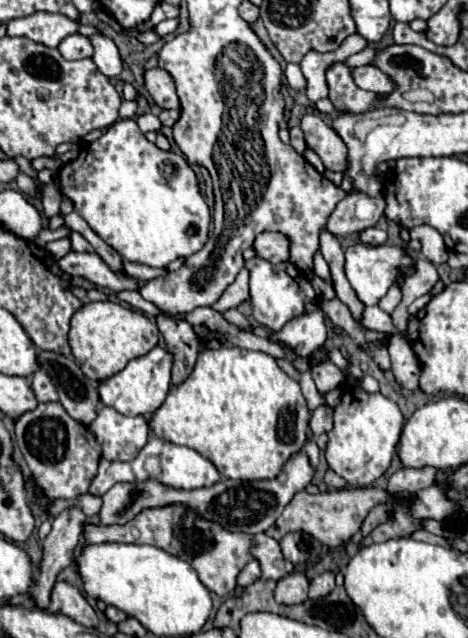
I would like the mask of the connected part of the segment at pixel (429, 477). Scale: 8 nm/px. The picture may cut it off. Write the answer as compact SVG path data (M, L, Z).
M424 466L424 468L400 468L398 472L392 474L388 482L388 492L394 494L398 490L408 490L408 492L418 492L422 488L428 488L436 482L436 468Z

